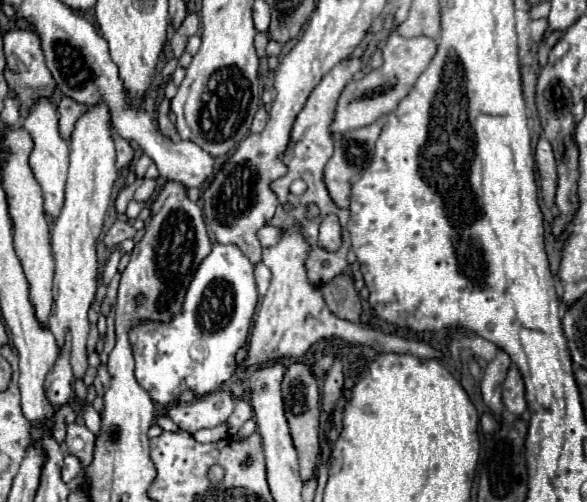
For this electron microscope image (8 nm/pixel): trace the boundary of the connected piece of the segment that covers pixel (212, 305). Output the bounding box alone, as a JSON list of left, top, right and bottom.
[130,244,256,406]

